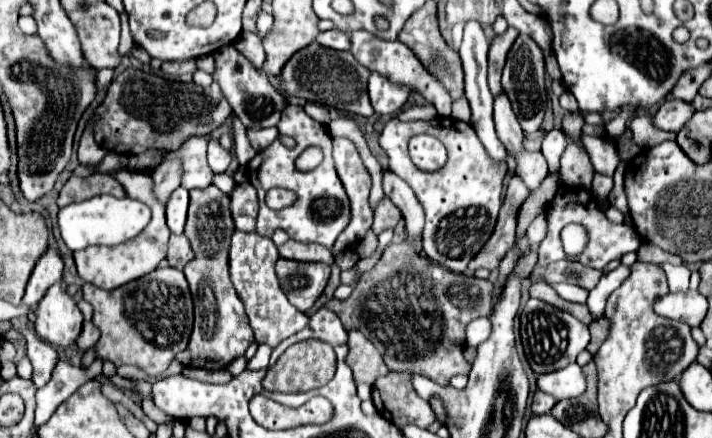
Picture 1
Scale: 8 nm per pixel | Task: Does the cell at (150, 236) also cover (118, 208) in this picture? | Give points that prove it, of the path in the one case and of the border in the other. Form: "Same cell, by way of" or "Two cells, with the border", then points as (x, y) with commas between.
Two cells, with the border (73, 252), (92, 246), (122, 245), (133, 239), (133, 237), (137, 237), (147, 227), (152, 219), (152, 211), (142, 201), (137, 201), (128, 196)

